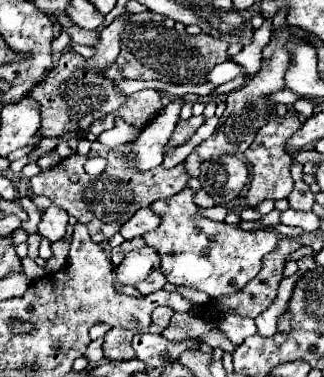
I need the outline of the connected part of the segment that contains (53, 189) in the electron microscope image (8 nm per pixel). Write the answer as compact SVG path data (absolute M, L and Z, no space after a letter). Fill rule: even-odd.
M100 141L92 143L90 157L104 157L108 161L106 169L102 175L92 177L84 171L84 163L88 157L72 155L62 159L58 165L54 165L48 171L40 171L30 179L30 187L34 195L44 195L48 197L56 207L64 209L68 215L76 217L82 225L88 227L92 241L102 243L108 241L114 233L120 231L120 227L142 207L148 207L150 203L158 199L166 199L178 191L182 191L190 179L184 163L166 169L164 165L158 165L156 169L150 171L140 171L134 167L132 155L124 155L120 149L106 149ZM80 175L80 179L74 183L70 177Z

